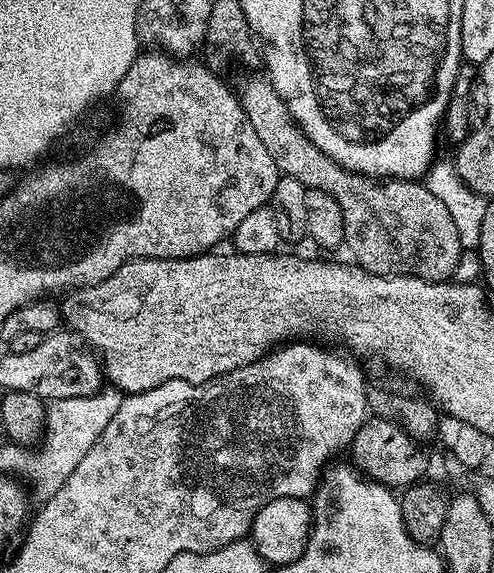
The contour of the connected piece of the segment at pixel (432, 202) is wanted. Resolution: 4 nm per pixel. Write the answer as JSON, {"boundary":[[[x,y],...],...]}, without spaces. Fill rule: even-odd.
{"boundary":[[[260,77],[250,78],[238,89],[242,111],[246,111],[250,127],[254,127],[258,139],[262,139],[266,151],[270,151],[270,159],[274,159],[283,176],[298,179],[298,183],[302,183],[307,189],[326,191],[326,195],[330,195],[330,199],[334,199],[334,203],[342,207],[342,223],[346,223],[344,245],[352,252],[351,260],[367,273],[383,277],[417,277],[423,281],[449,280],[456,272],[462,248],[453,216],[445,204],[432,195],[419,180],[398,181],[367,177],[342,167],[337,161],[330,159],[326,151],[318,151],[318,147],[314,147],[314,143],[310,143],[308,136],[300,130],[299,123],[292,118],[286,103],[271,81]]]}

